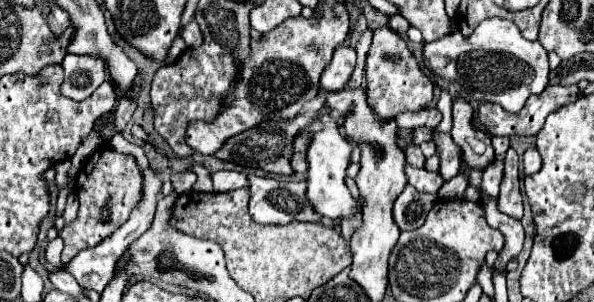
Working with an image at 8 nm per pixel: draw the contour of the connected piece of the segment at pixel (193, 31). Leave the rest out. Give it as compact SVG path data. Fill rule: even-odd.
M191 20L187 26L183 26L181 36L183 36L187 48L197 48L197 46L201 46L201 30L199 30L199 26L197 26L195 20Z

